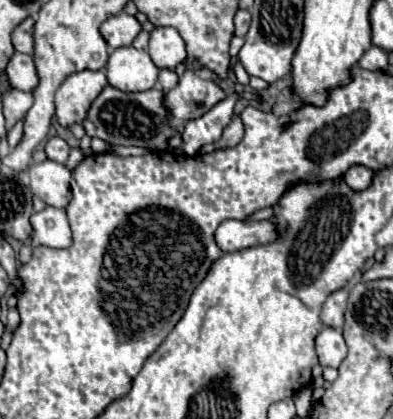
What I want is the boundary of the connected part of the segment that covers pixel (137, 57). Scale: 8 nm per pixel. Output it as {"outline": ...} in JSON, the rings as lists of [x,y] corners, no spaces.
{"outline":[[[119,47],[109,55],[107,79],[119,91],[147,91],[157,83],[159,69],[143,49]]]}

